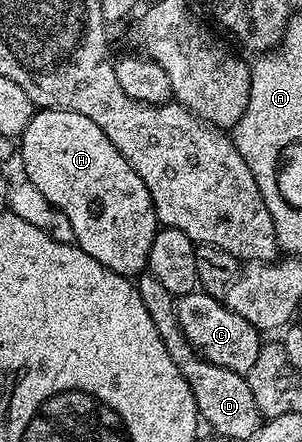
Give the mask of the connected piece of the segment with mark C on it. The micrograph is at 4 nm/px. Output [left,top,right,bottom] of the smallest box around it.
[177,292,264,375]

